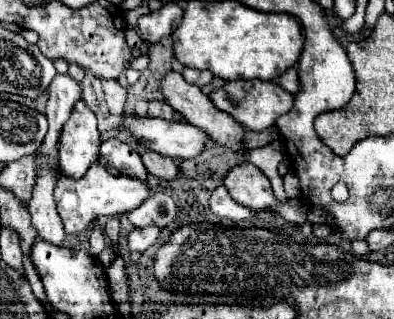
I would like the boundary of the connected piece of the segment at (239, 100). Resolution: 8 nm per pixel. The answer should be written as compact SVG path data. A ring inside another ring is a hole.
M236 79L236 81L226 81L224 87L212 91L210 99L220 111L230 113L238 123L246 125L248 129L266 131L266 129L270 129L276 123L276 119L280 115L284 115L284 113L288 113L292 109L294 95L284 91L274 81L260 81L260 79L244 81L244 79Z

